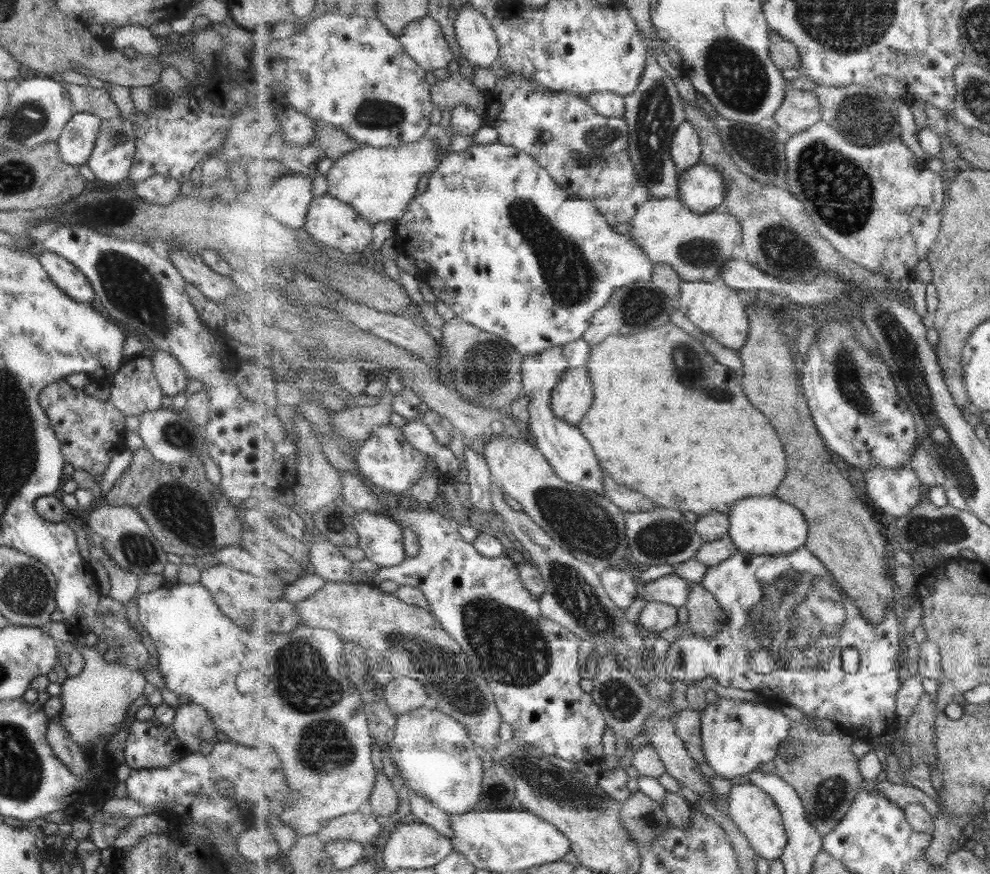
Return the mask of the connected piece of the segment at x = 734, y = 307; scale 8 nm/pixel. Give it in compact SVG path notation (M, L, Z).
M682 281L682 293L677 301L680 309L705 333L717 339L721 344L740 351L750 336L750 315L744 302L739 300L733 287L726 284L715 286L711 282Z

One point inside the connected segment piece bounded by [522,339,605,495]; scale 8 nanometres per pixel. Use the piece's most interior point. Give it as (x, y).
(568, 450)

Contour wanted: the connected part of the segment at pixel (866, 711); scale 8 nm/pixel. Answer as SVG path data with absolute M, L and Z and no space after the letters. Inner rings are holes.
M803 546L803 550L797 549L793 553L782 555L760 555L737 551L722 563L710 566L706 574L707 576L703 578L701 584L718 599L719 604L724 608L725 614L728 616L728 623L720 630L719 634L709 638L694 634L694 630L686 624L681 638L667 650L667 657L662 663L663 669L672 677L687 684L694 684L698 680L703 680L703 678L709 678L710 676L715 678L722 686L751 690L759 697L774 704L788 702L795 706L795 708L802 710L809 717L817 719L827 718L827 720L831 720L839 727L840 731L855 738L864 738L868 742L871 741L871 738L877 738L877 736L889 733L891 728L898 728L896 720L897 697L902 687L901 680L899 680L899 668L901 668L899 664L899 624L901 624L902 618L900 611L888 608L885 620L881 624L871 624L861 614L860 608L854 603L854 598L851 598L851 595L843 590L843 587L839 587L838 580L829 572L829 569L815 554L811 554L805 546ZM847 647L856 648L860 654L859 669L855 673L844 672L843 668L841 668L841 650Z

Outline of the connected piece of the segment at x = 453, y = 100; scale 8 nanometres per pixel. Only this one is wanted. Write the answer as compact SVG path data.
M454 68L449 70L442 80L432 86L432 99L439 111L455 110L459 105L469 105L478 114L485 116L487 99L484 91L479 90L473 81L458 73Z

